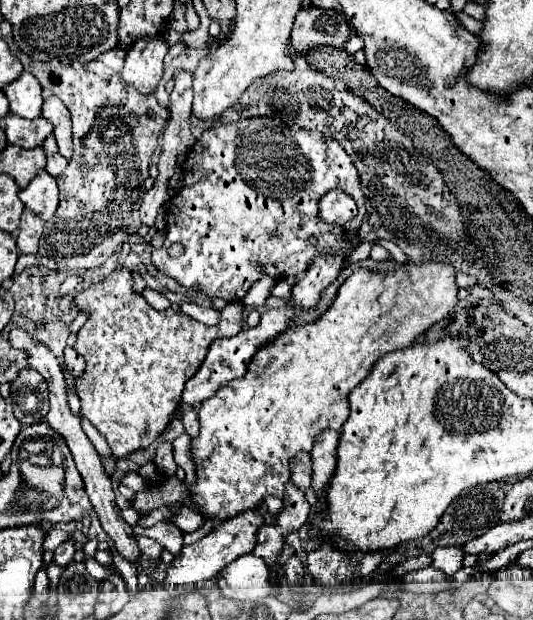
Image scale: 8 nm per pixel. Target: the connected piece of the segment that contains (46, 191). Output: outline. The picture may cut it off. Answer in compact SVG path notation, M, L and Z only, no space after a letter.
M41 171L25 189L19 191L19 199L43 221L51 219L59 205L59 191L55 177L51 177L47 171Z

